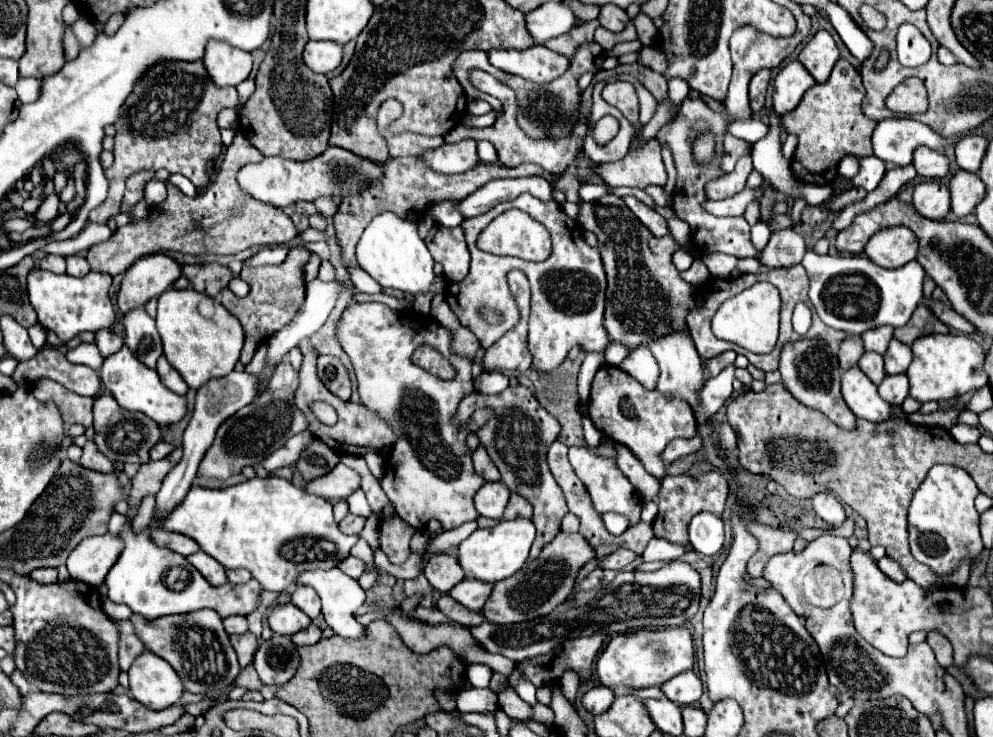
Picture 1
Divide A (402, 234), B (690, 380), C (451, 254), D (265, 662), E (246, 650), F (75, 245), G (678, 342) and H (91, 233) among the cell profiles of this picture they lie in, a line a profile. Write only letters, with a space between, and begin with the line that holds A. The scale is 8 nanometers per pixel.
A
B G
C
D
E
F H

